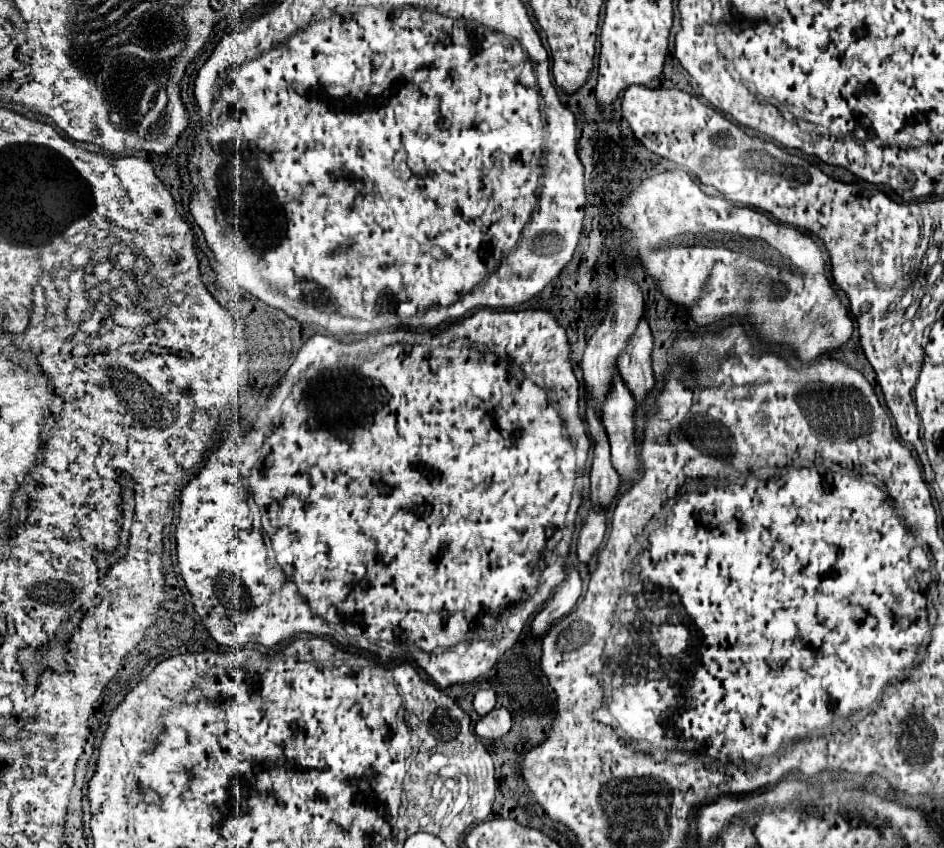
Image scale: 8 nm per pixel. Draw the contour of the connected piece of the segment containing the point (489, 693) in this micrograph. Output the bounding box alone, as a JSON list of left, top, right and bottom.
[473,690,495,716]

